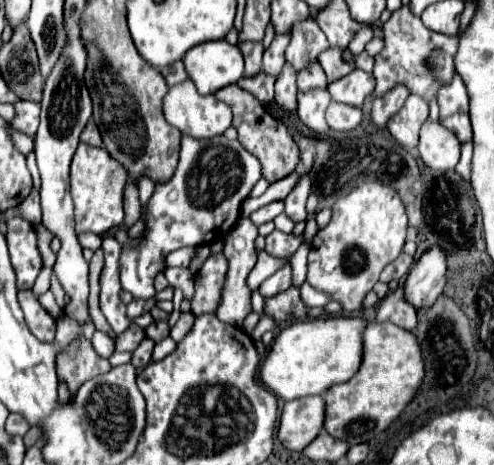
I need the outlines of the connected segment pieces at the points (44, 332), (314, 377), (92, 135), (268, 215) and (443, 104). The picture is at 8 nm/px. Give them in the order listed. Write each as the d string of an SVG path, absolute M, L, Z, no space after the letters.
M28 290L18 294L20 306L26 316L26 324L30 332L40 340L40 342L54 342L56 336L56 318L52 318L38 302L38 298Z
M314 318L284 326L272 342L268 356L260 366L260 382L282 400L324 394L330 386L350 380L362 362L362 330L366 320L360 318Z
M90 120L90 122L86 124L86 128L84 128L82 136L80 136L80 142L90 144L90 146L102 146L102 136L100 136L98 126L96 126L94 120Z
M276 200L276 202L272 202L272 204L268 204L268 206L264 206L264 208L260 208L260 210L256 210L252 216L250 216L250 220L256 224L256 226L260 226L260 224L264 224L264 222L270 222L270 220L274 220L278 214L282 214L284 212L284 200Z
M456 72L454 80L450 84L446 84L446 88L438 90L440 118L446 118L446 116L456 114L456 112L468 112L468 100L470 98L468 98L466 86L464 86L462 78Z

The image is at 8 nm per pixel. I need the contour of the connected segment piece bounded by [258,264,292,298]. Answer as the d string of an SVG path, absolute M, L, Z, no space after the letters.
M290 264L284 266L284 268L280 268L274 276L270 276L268 280L262 282L262 286L258 288L258 292L260 292L264 298L270 298L270 296L274 296L274 294L284 292L286 288L290 288L290 284L292 284L292 280L290 280L290 270L292 270Z

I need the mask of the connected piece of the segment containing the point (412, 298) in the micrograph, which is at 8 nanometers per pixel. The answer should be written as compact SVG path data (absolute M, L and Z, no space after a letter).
M430 248L410 270L404 282L404 296L416 310L430 308L442 294L446 284L446 254L440 248Z

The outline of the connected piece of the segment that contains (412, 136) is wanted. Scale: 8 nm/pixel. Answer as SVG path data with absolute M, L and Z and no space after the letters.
M412 94L408 96L402 110L390 118L388 130L396 138L396 142L402 144L404 148L416 148L418 132L420 126L426 122L426 118L428 118L428 102Z

